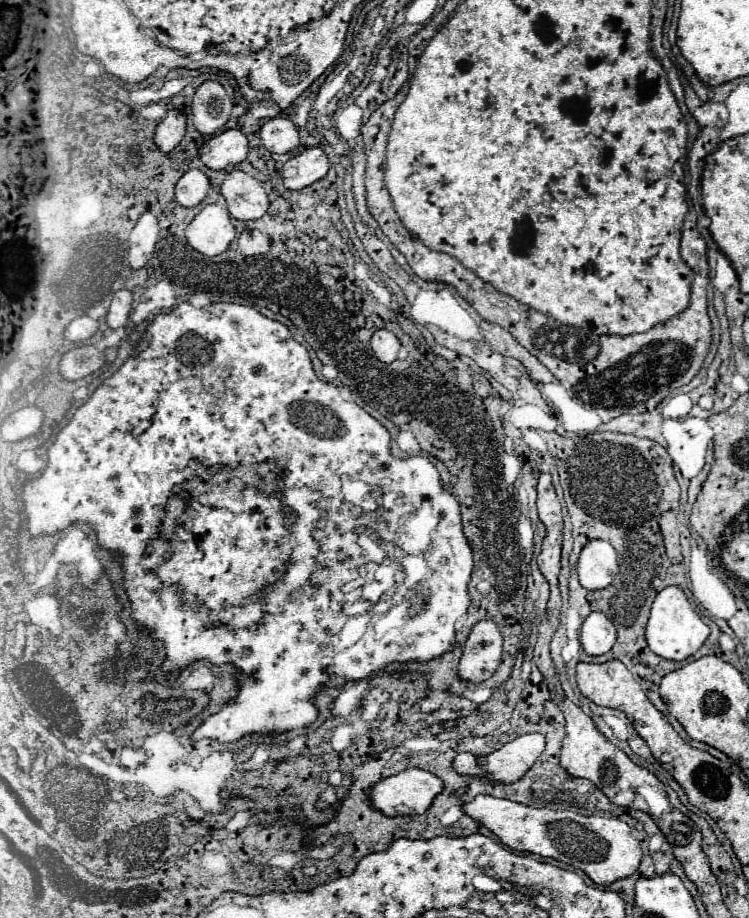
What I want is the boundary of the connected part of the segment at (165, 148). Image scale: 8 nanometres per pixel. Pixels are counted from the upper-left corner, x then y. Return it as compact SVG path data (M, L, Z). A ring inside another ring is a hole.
M170 109L156 127L154 141L162 153L170 153L184 139L184 133L186 133L186 115L178 109Z

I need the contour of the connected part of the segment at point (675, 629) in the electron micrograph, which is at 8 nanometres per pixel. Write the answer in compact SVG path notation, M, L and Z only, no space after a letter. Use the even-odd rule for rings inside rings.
M666 587L656 595L652 603L650 619L646 623L646 643L650 651L660 655L662 659L684 661L704 645L708 635L710 635L710 627L696 615L696 611L692 609L688 597L680 587Z

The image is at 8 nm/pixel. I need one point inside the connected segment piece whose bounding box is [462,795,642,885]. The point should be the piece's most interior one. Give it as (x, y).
(604, 848)

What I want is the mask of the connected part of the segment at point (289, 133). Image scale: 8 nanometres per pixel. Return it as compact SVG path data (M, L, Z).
M284 117L270 119L260 129L260 139L262 139L262 145L270 153L288 153L288 151L292 151L294 147L300 145L296 125L290 119L284 119Z

